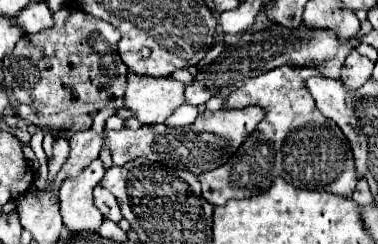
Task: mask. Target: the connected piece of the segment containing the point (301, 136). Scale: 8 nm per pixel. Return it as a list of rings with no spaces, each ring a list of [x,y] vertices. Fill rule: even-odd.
[[[283,66],[247,80],[229,96],[227,108],[245,108],[255,104],[267,114],[227,164],[199,176],[203,196],[213,206],[223,206],[231,198],[251,198],[253,194],[265,192],[277,176],[301,190],[325,190],[351,198],[357,184],[351,146],[339,126],[335,126],[333,120],[327,120],[315,106],[315,100],[305,86],[309,76],[321,76],[321,72],[311,66]]]

